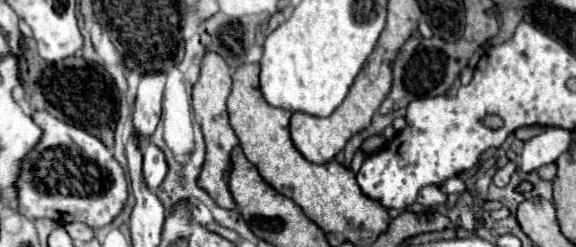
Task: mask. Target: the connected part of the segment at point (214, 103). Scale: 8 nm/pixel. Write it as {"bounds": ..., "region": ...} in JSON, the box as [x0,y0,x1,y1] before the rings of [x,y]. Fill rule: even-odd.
{"bounds":[192,52,238,210],"region":[[[206,52],[200,66],[200,78],[192,88],[194,114],[198,124],[202,126],[204,140],[206,140],[206,160],[198,176],[198,186],[206,190],[220,208],[234,210],[236,204],[228,190],[228,170],[230,170],[230,152],[234,146],[238,146],[238,138],[228,124],[228,112],[226,112],[226,98],[230,94],[230,88],[232,88],[232,78],[226,60],[216,52]]]}

